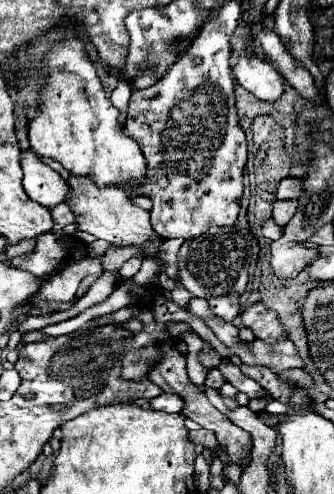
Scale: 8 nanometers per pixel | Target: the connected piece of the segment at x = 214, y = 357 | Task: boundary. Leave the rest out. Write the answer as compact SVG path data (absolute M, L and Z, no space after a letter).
M205 344L205 346L203 346L203 350L199 352L199 360L201 360L201 362L205 362L205 366L207 366L207 368L215 368L215 366L219 364L219 354L217 354L209 344Z

